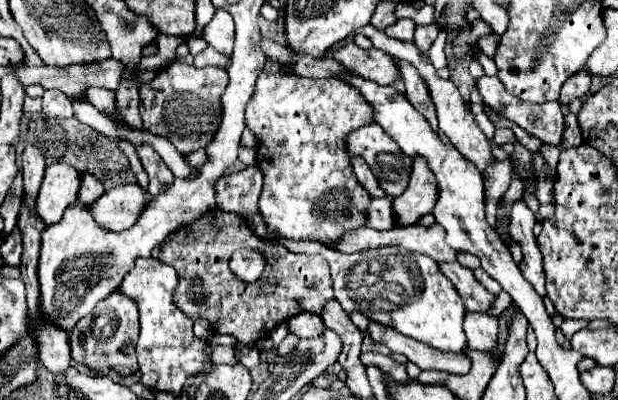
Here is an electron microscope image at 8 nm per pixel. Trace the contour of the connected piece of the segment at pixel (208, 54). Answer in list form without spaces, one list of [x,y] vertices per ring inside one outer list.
[[[207,47],[200,55],[194,57],[194,67],[206,67],[206,65],[214,65],[220,69],[226,69],[230,63],[230,59],[226,55],[222,55],[213,47]]]

